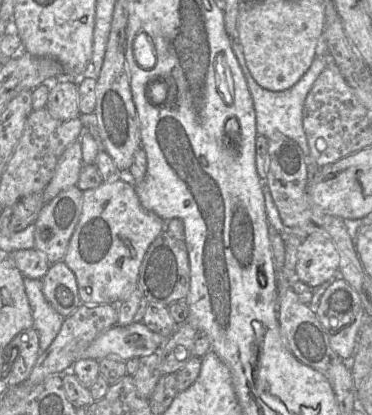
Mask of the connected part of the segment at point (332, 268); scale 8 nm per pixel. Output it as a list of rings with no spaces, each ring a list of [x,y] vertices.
[[[307,236],[298,249],[296,277],[315,288],[339,271],[339,254],[323,236]]]

